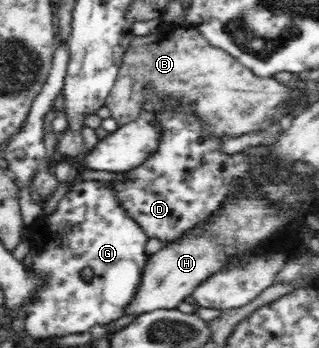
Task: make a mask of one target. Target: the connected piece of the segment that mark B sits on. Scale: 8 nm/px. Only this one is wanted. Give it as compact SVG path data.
M183 25L148 36L132 37L122 68L105 102L119 127L133 122L144 110L144 88L154 88L162 99L170 98L186 106L200 123L200 133L205 140L210 136L236 138L260 130L276 131L274 124L284 120L286 114L292 114L296 98L302 96L302 90L293 84L254 74L228 52L210 47L197 30Z

